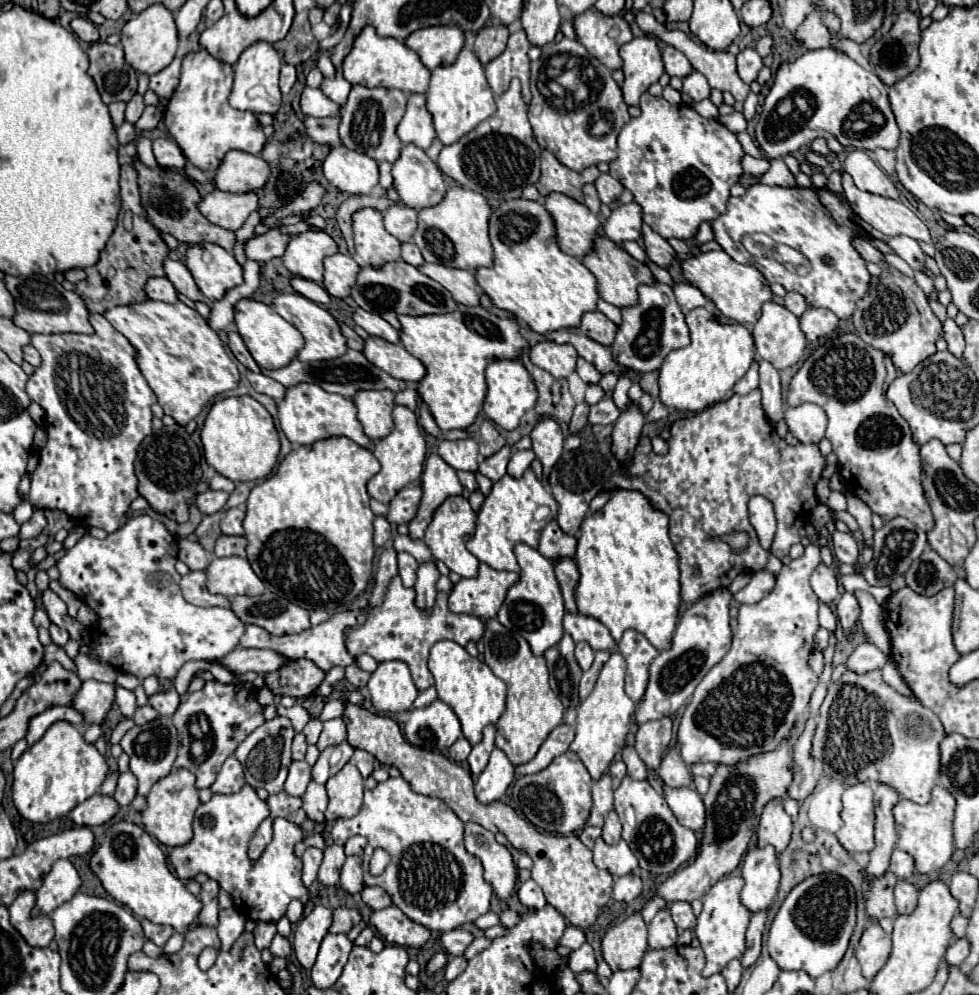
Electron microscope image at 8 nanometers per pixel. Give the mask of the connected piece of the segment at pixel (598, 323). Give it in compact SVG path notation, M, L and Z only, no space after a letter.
M587 312L581 320L579 330L581 330L581 334L589 336L591 340L595 340L603 346L611 346L613 338L617 334L617 326L601 312Z

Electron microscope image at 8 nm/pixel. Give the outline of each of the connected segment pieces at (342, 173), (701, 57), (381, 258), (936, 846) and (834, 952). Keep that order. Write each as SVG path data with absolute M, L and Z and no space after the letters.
M345 146L331 150L323 162L323 172L333 186L351 196L371 194L371 190L379 184L379 164L373 158Z
M637 12L637 14L635 14L635 22L639 24L639 28L641 28L645 34L653 34L653 36L661 38L665 44L671 44L671 46L675 46L677 50L681 50L681 52L687 56L687 60L691 62L691 66L707 78L707 82L709 82L711 88L717 88L717 90L729 90L729 92L735 96L735 100L737 100L735 110L737 110L737 112L743 110L743 100L747 98L747 94L749 94L751 90L749 90L749 84L745 84L745 82L739 78L739 74L737 74L737 64L735 64L735 56L733 56L731 52L707 50L708 48L704 44L693 40L685 32L681 32L681 30L673 30L673 32L669 32L663 24L659 24L659 22L655 20L653 14L647 14L647 12Z
M363 208L353 216L355 254L360 267L381 268L385 262L401 258L401 242L383 228L383 214L373 208Z
M933 788L931 802L925 806L919 806L911 800L899 800L893 808L895 822L897 822L897 848L905 850L915 860L915 870L921 874L929 874L933 870L939 870L943 864L951 860L953 854L953 812L955 812L955 800L953 796L941 788Z
M819 874L797 884L781 904L767 936L769 956L781 970L803 970L817 978L841 962L855 930L855 890L837 874Z

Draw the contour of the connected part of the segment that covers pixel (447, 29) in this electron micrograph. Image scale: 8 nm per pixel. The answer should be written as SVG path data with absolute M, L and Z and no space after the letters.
M431 26L413 32L405 44L419 54L429 70L435 70L457 60L457 54L465 44L465 34L457 26Z

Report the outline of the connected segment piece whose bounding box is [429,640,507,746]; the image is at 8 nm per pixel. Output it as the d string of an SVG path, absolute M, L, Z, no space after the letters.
M451 640L437 642L431 648L429 670L435 676L439 700L451 706L451 710L457 714L461 722L463 736L471 742L471 746L475 746L483 738L483 728L489 724L497 724L499 716L505 710L505 696L507 696L505 682L497 678L487 664L469 656L465 648L461 648L459 644L453 644Z

